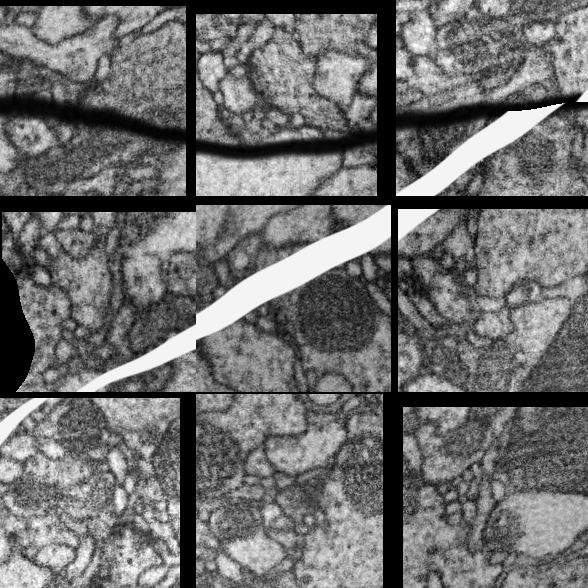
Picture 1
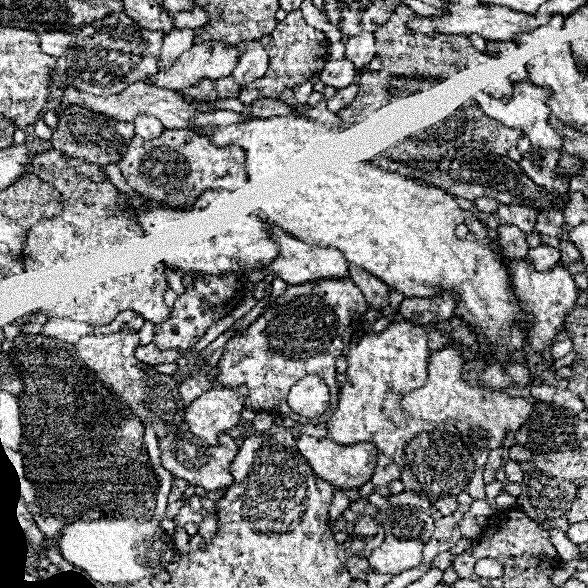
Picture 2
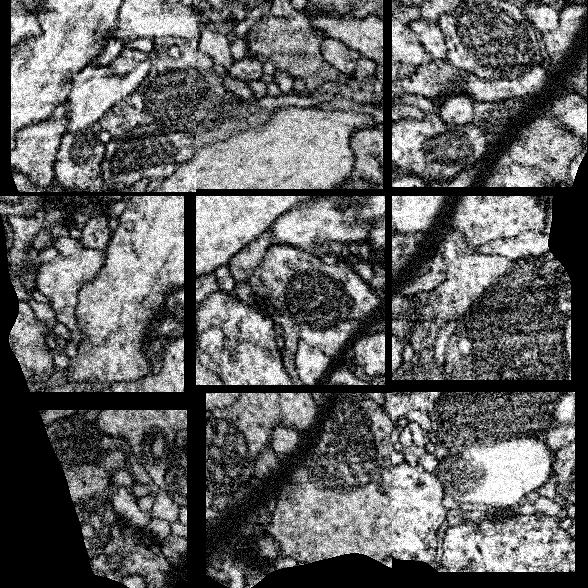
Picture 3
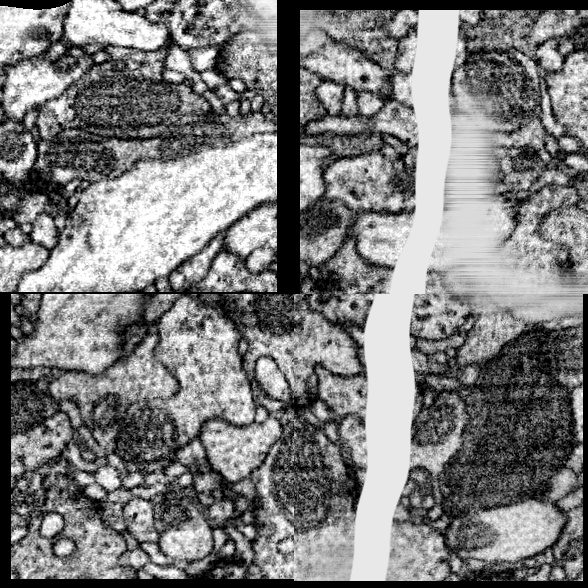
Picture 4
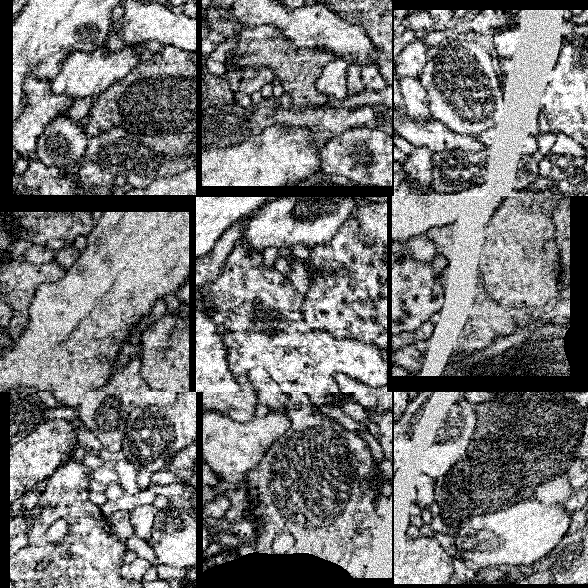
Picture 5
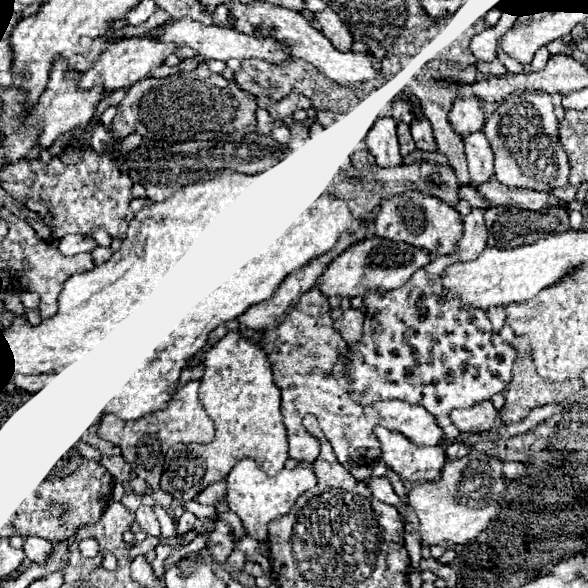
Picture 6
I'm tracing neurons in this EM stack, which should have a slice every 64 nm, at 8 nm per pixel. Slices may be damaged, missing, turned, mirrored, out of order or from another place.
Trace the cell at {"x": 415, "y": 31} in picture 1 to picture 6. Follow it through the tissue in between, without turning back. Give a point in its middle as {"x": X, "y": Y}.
{"x": 479, "y": 157}

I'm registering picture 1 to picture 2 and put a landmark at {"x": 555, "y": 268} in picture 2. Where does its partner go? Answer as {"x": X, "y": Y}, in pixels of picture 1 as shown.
{"x": 68, "y": 253}

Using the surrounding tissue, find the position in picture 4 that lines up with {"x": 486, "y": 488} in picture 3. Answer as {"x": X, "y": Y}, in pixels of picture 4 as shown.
{"x": 486, "y": 547}

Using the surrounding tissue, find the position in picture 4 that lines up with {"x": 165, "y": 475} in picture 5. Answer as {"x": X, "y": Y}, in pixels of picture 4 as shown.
{"x": 165, "y": 469}

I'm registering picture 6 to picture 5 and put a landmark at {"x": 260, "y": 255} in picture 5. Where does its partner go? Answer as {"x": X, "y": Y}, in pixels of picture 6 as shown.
{"x": 325, "y": 307}

